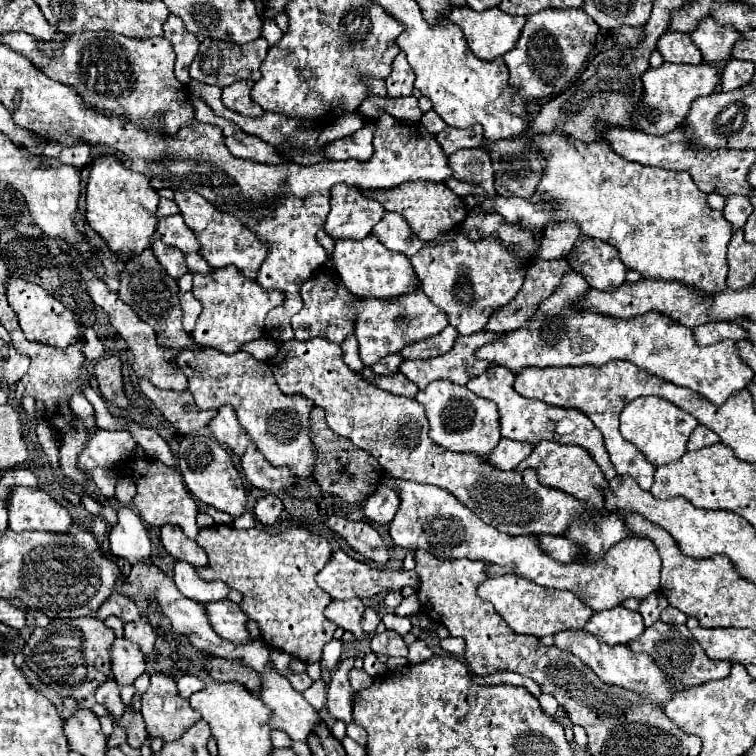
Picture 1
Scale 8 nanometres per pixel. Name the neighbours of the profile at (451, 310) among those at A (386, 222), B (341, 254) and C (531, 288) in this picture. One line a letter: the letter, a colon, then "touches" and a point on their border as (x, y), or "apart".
A: touches (418, 250)
B: touches (415, 273)
C: touches (512, 298)

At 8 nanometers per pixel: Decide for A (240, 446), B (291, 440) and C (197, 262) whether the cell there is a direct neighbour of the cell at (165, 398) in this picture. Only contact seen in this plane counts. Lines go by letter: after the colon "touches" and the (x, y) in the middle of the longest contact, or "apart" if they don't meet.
A: touches (212, 418)
B: touches (196, 404)
C: apart

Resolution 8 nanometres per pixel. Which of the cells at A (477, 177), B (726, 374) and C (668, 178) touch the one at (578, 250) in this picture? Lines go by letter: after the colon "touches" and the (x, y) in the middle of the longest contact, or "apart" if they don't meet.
A: apart
B: touches (582, 275)
C: touches (609, 244)

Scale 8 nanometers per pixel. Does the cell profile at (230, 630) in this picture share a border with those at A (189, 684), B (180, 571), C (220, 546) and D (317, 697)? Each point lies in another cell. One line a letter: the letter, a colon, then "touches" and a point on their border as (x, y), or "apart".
A: apart
B: touches (215, 601)
C: touches (243, 611)
D: apart

